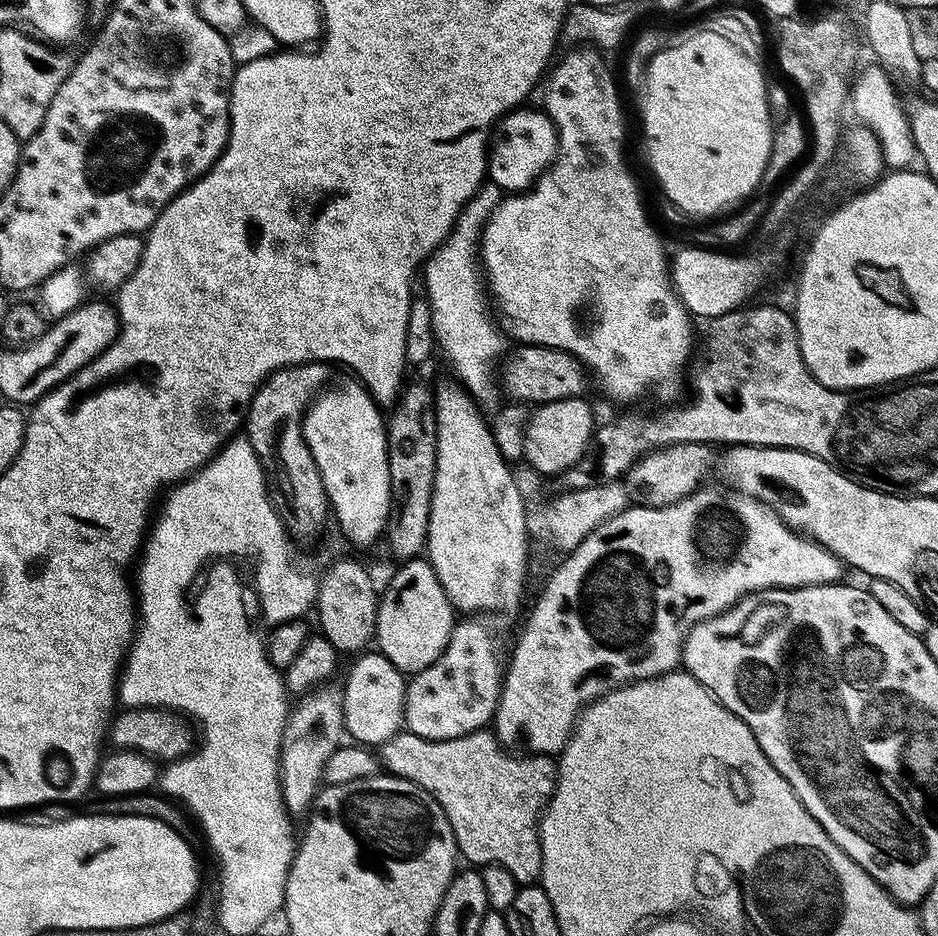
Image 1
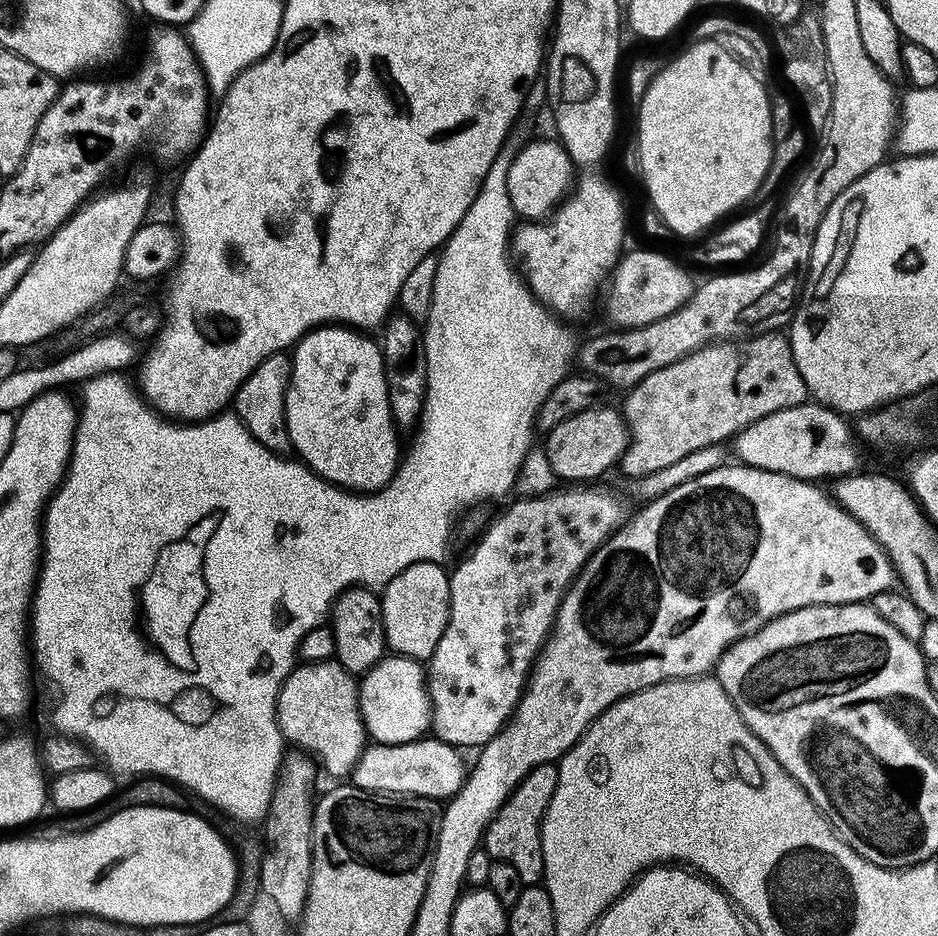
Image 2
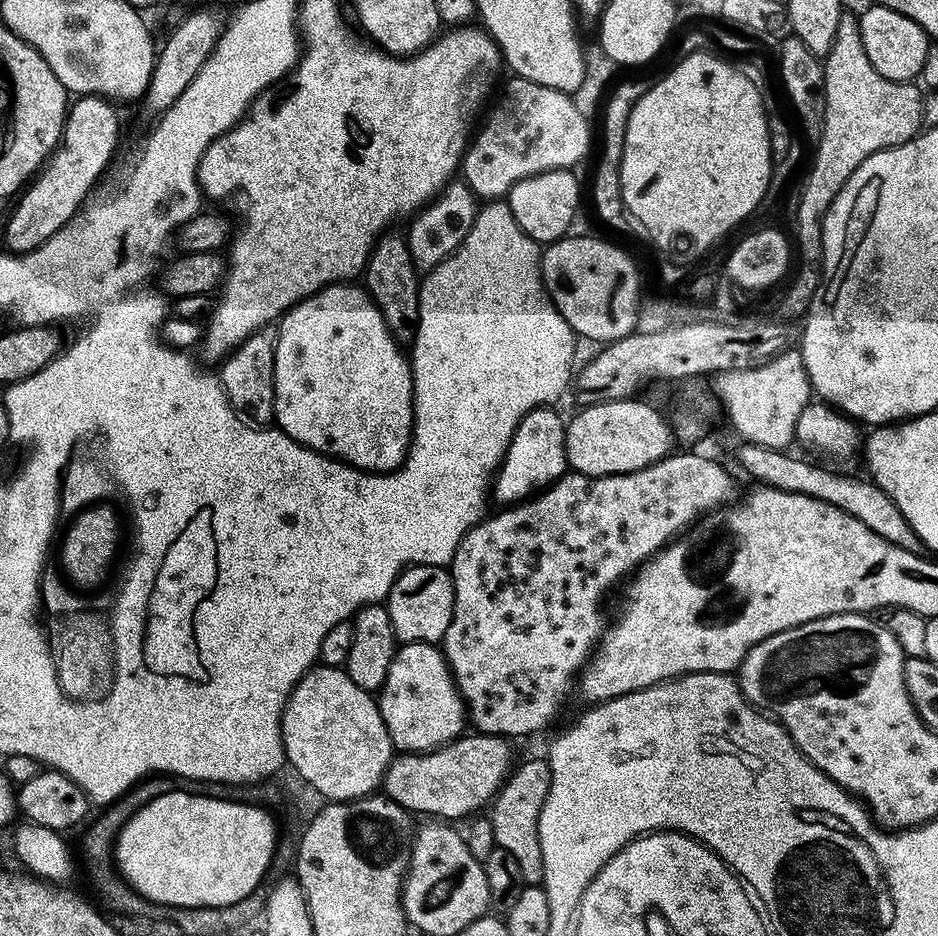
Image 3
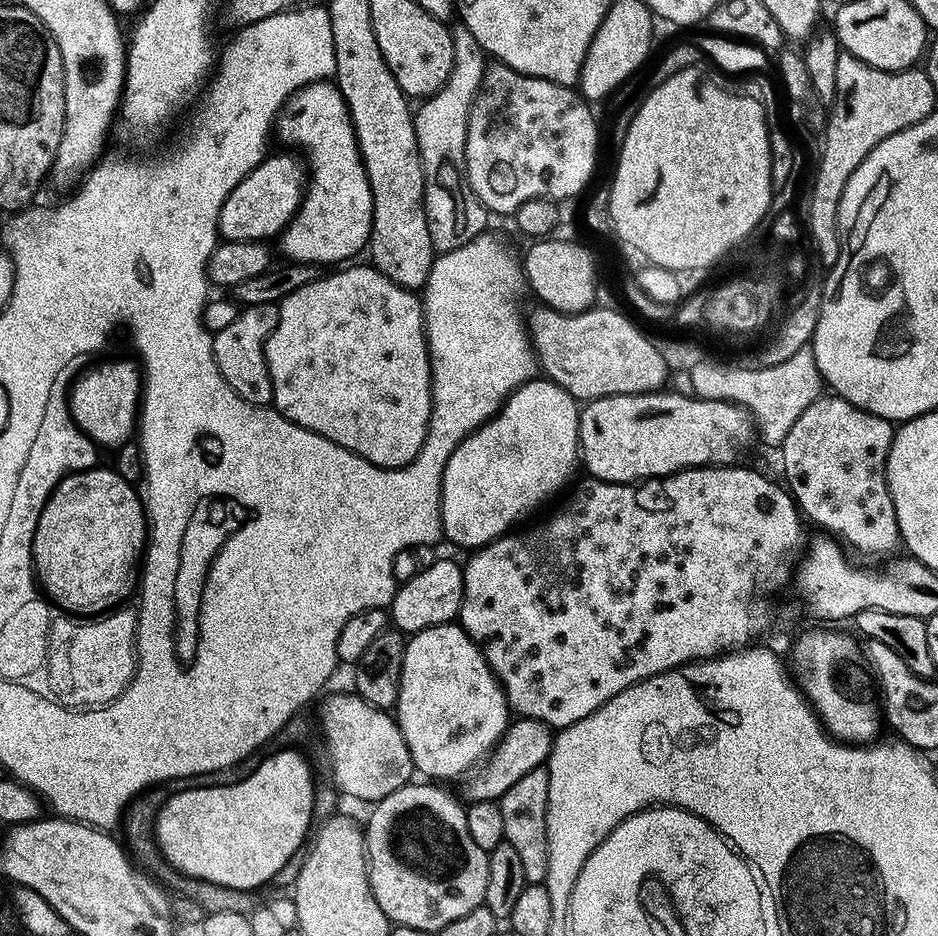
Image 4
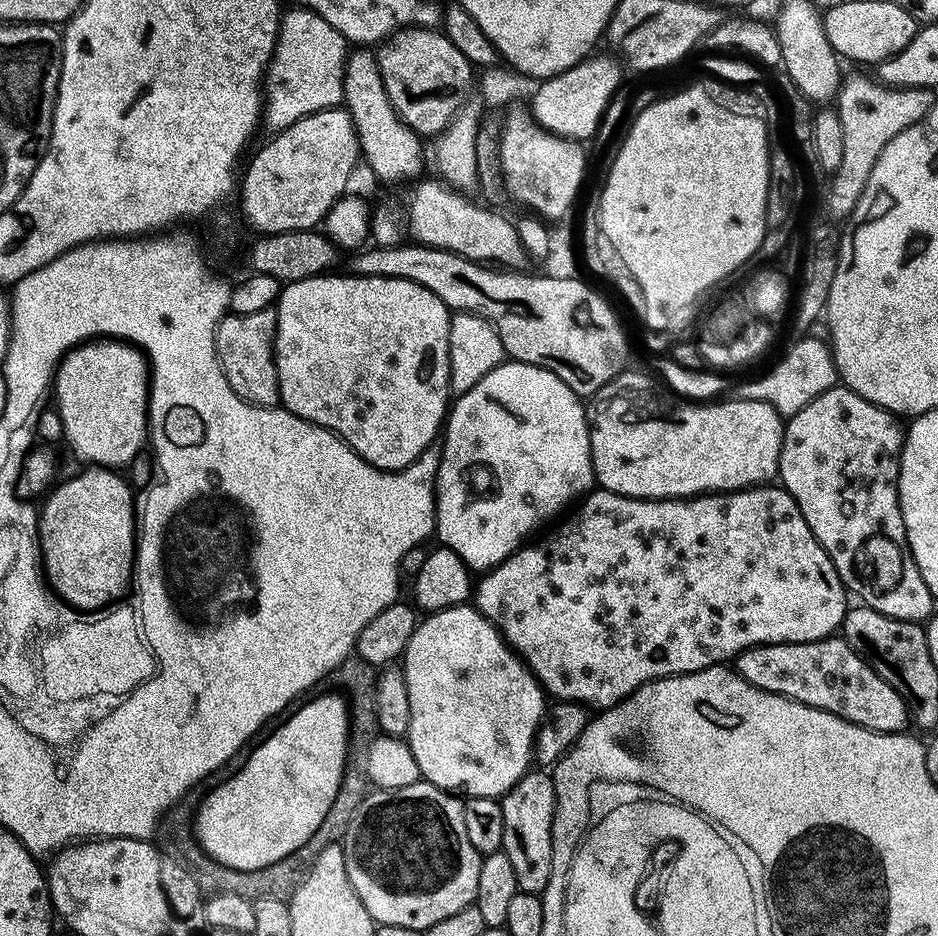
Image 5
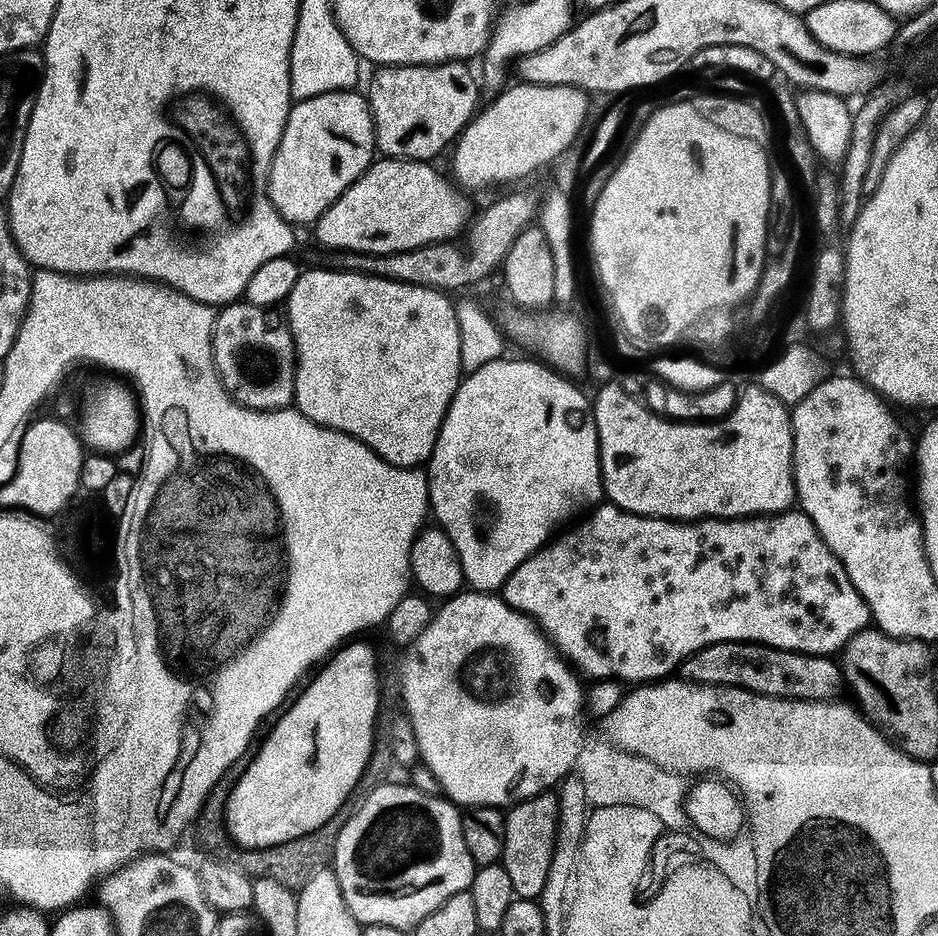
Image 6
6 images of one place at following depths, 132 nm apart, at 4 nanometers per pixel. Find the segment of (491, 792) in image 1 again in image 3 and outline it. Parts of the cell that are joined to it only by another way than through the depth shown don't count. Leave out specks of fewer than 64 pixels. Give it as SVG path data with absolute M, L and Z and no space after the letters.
M544 759L528 760L520 769L518 768L509 775L506 781L508 812L504 812L500 816L502 823L516 825L506 829L505 832L497 831L496 842L499 847L510 850L510 854L514 854L514 858L518 858L524 871L525 885L540 886L544 882L544 863L542 862L542 846L540 845L540 836L536 832L536 825L540 822L540 811L552 785L552 766L547 759Z

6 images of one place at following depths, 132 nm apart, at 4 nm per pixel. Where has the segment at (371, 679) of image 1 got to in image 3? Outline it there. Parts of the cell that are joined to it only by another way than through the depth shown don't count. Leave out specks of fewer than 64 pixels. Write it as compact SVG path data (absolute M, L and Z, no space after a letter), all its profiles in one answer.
M436 644L397 647L384 687L378 693L378 703L382 722L386 722L393 745L404 754L431 752L434 748L452 743L466 728L464 699L456 687L456 679L448 668L443 651Z

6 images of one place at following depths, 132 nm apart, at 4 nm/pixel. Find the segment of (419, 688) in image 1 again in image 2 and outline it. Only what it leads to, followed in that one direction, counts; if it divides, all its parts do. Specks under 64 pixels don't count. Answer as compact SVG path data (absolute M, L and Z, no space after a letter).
M572 484L569 486L560 486L564 488L557 488L551 490L544 490L544 492L538 496L528 496L526 498L520 498L514 501L510 507L508 507L500 516L496 517L490 524L490 526L485 530L484 534L479 538L476 545L472 548L472 553L469 554L468 557L465 558L464 561L461 562L460 565L457 566L456 569L451 569L450 575L448 577L448 581L450 582L450 598L452 601L450 602L450 610L452 611L451 616L448 618L448 625L446 626L446 630L442 634L442 638L438 642L438 646L433 650L430 659L426 664L426 679L428 681L428 697L432 699L432 722L430 725L431 731L434 733L435 739L441 740L442 742L446 742L447 744L455 744L457 748L461 750L467 750L467 748L473 748L473 750L479 749L481 746L488 743L490 738L494 738L500 733L501 728L504 727L505 724L508 723L511 715L516 710L516 703L520 700L520 693L525 691L526 681L529 679L530 673L534 667L534 661L540 651L544 646L544 641L548 639L552 625L556 622L556 612L560 609L560 604L564 601L564 595L568 590L568 587L572 585L573 580L575 580L576 576L579 575L580 571L584 568L584 564L587 563L589 559L599 550L601 545L608 540L608 538L616 531L620 526L622 526L625 521L626 515L624 516L624 510L622 508L621 502L608 490L604 490L602 488L592 488L596 486L591 486L588 484Z

